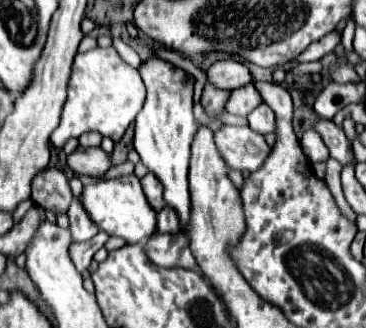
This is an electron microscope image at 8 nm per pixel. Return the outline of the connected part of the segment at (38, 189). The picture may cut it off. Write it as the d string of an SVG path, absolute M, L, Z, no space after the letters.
M57 168L41 170L31 184L31 198L41 208L49 208L53 212L67 212L73 194L65 174Z

